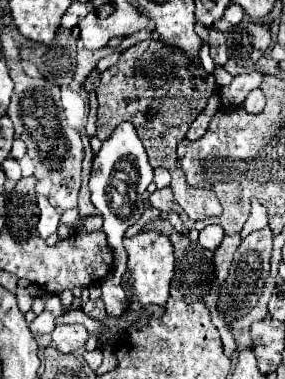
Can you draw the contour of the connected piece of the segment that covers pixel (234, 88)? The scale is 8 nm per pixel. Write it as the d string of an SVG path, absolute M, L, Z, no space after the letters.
M251 71L251 73L239 73L233 77L233 81L225 87L219 89L219 103L229 109L229 107L239 107L245 97L257 89L261 85L261 79L263 75L257 73L257 71Z

